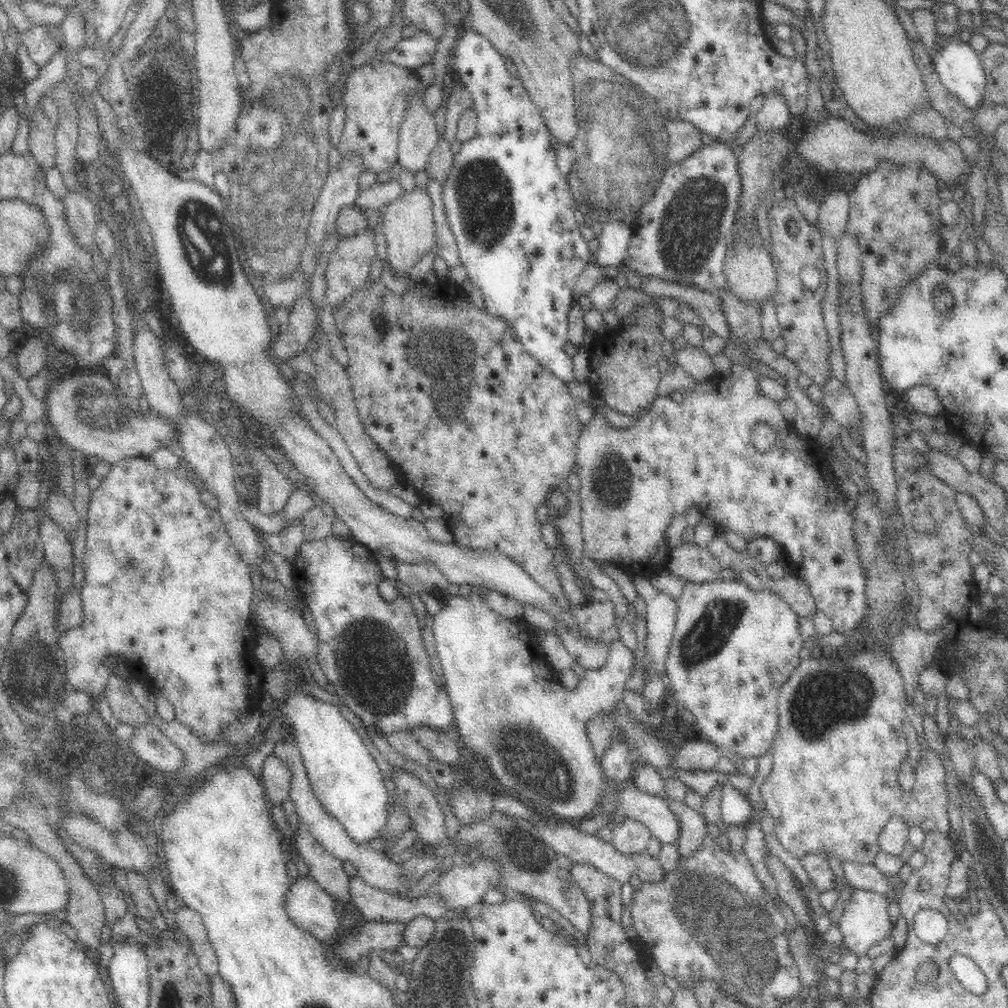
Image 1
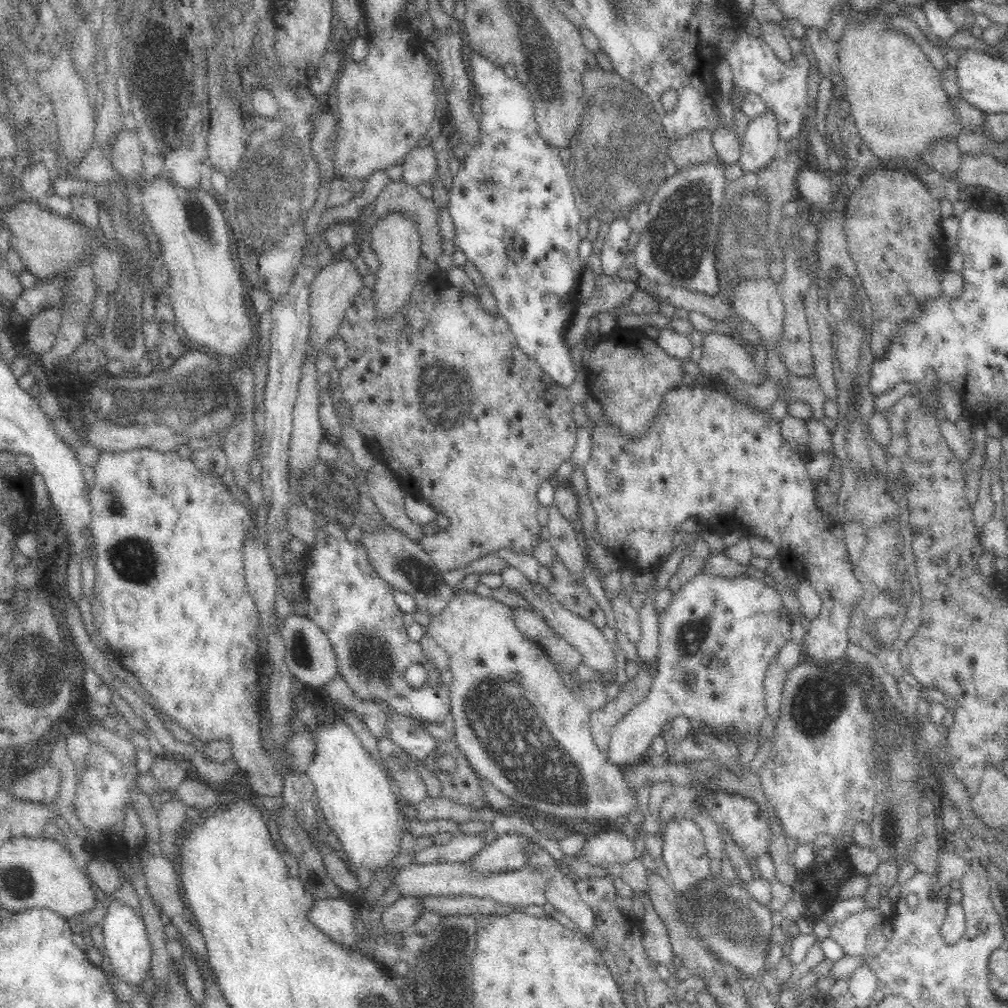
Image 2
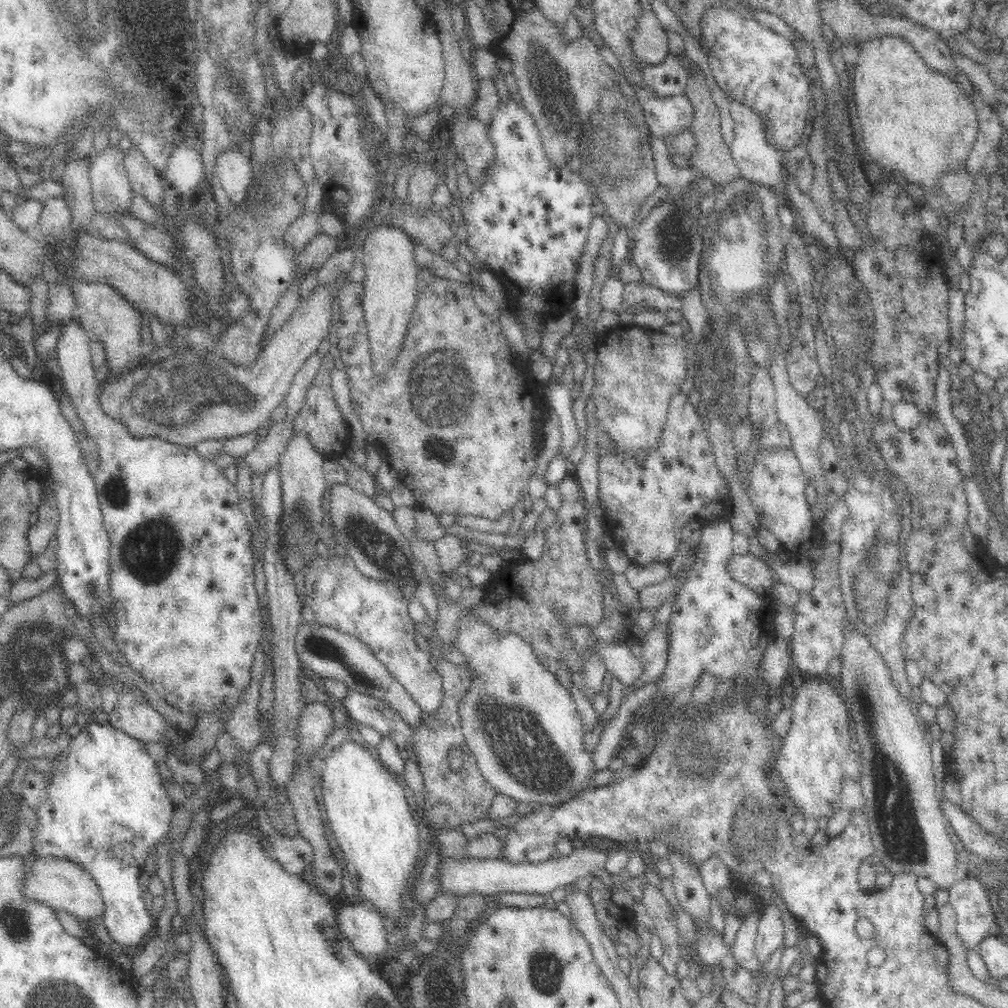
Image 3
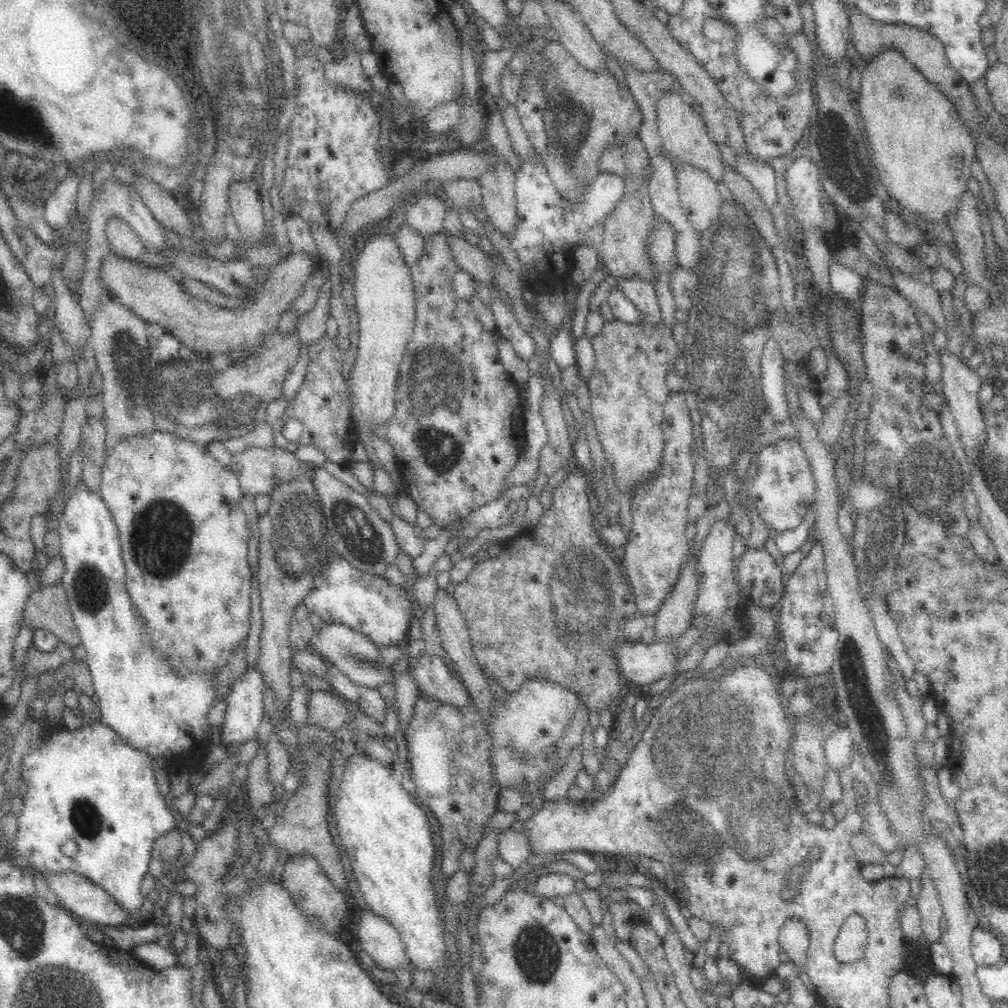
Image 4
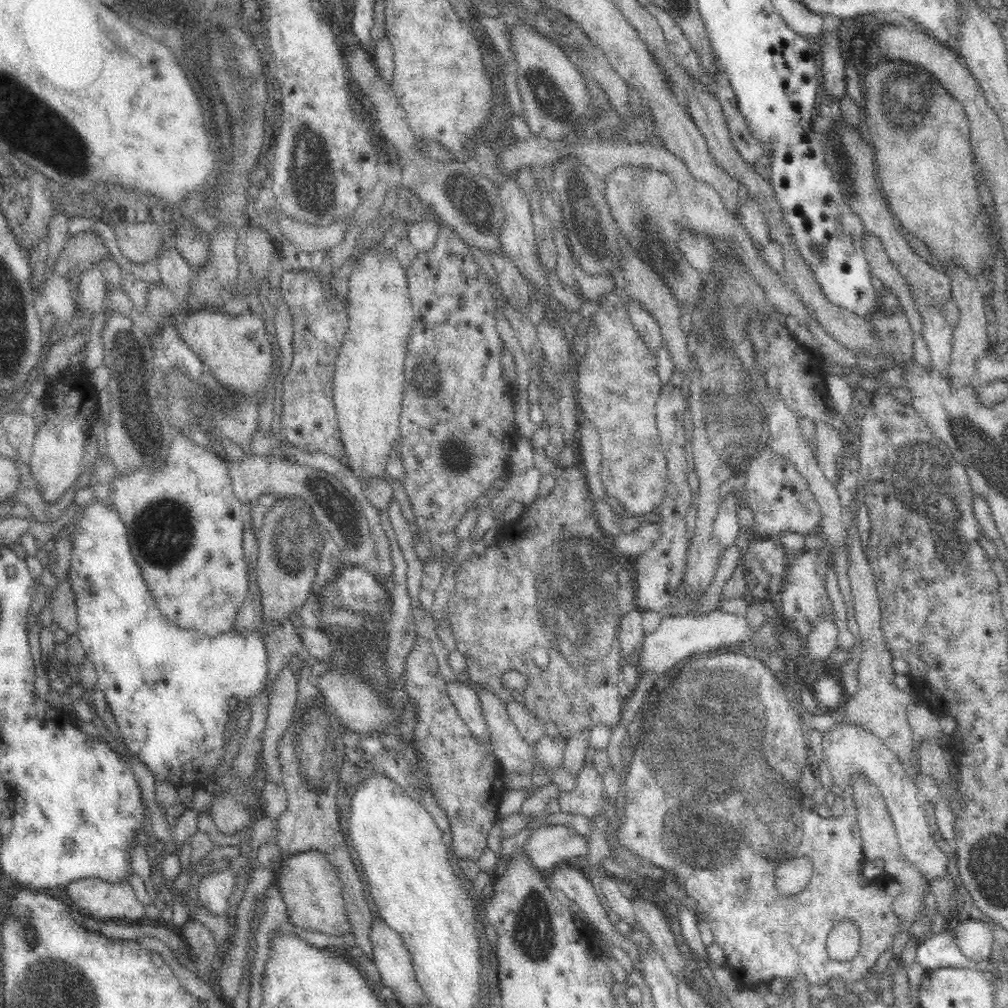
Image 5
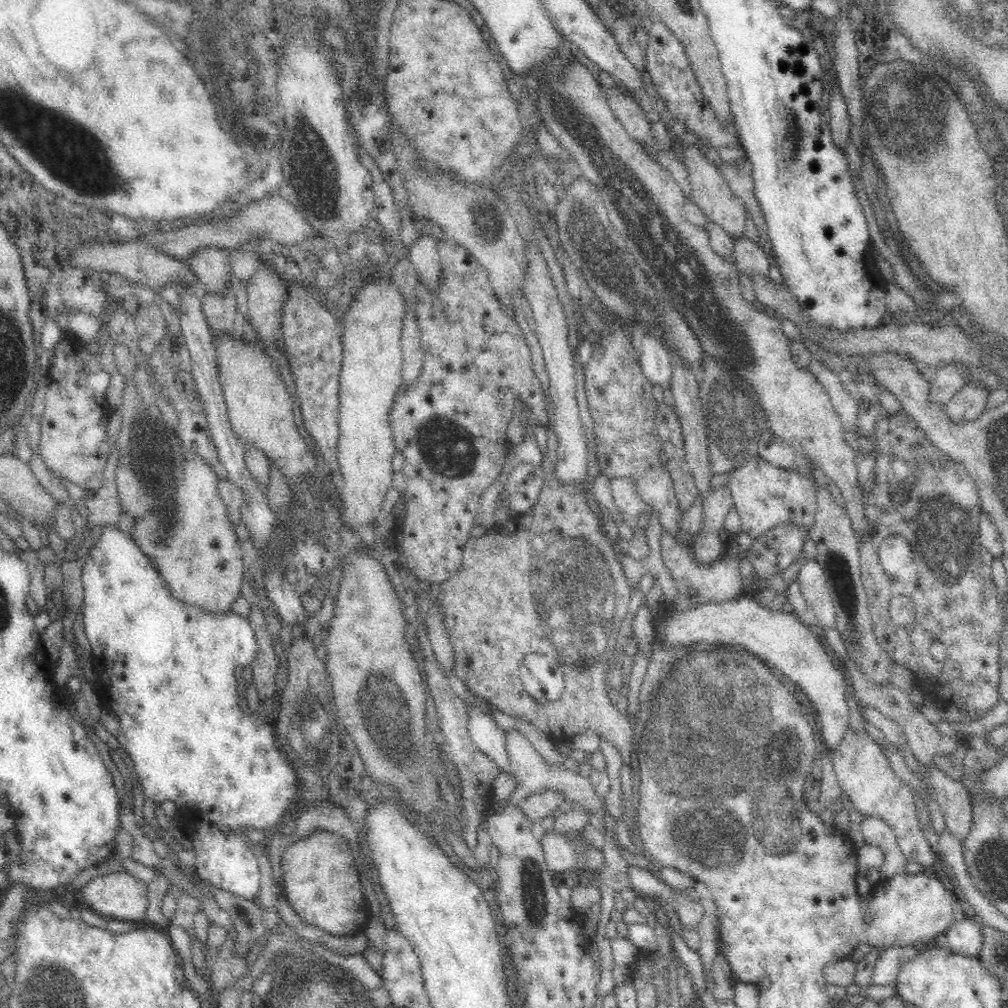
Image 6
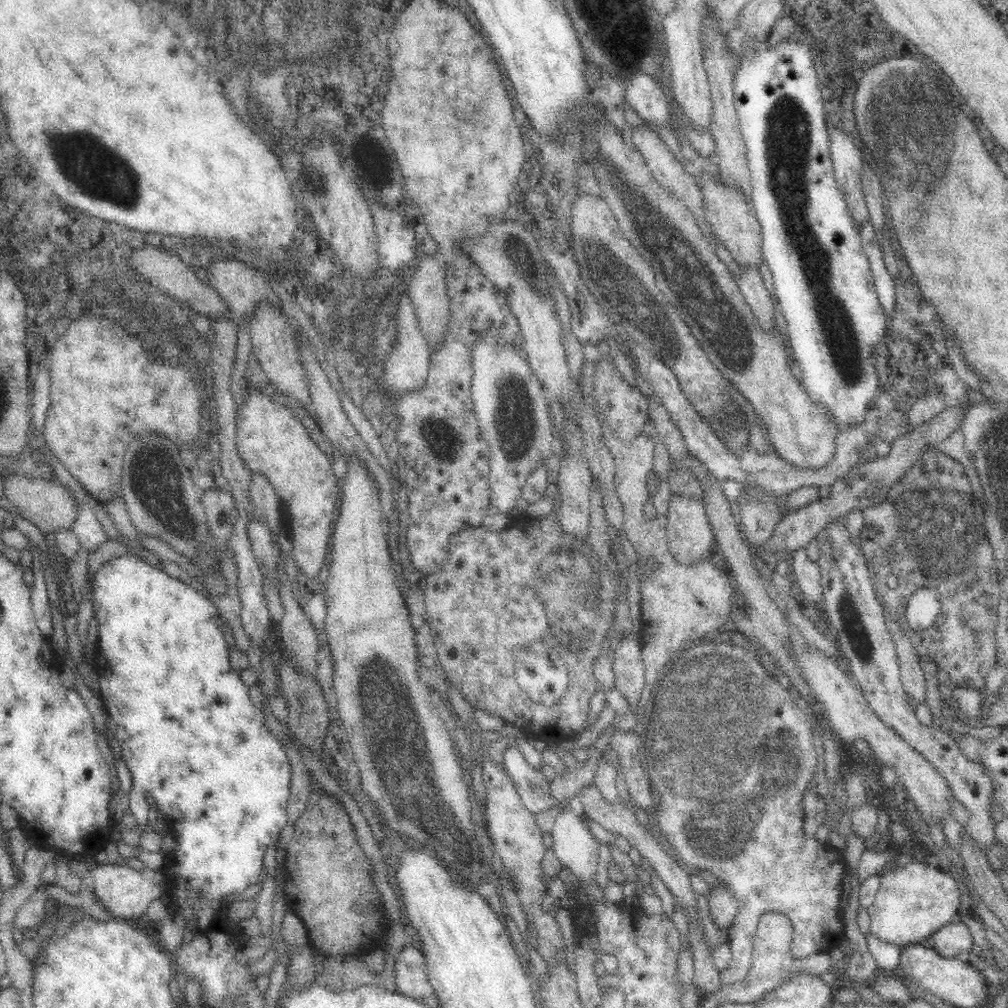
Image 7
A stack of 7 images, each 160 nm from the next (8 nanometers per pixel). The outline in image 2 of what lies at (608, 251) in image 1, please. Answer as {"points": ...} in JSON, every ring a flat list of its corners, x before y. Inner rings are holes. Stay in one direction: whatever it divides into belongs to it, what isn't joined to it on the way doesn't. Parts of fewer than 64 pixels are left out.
{"points":[[618,216,609,223,609,231,599,254,604,275,616,278,618,270,625,266,624,258,630,251,628,244,632,233,627,216]]}

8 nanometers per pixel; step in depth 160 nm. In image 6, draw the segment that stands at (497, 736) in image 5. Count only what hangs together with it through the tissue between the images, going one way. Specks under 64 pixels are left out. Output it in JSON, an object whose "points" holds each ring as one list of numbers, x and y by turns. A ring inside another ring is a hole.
{"points":[[514,727,504,732,504,742,506,753,508,753,508,765,512,767,512,776,517,782,516,789,510,797,502,802,494,802,491,805,492,814,500,814,506,806,519,806,524,800,536,793,546,792,546,790,562,794,564,800,569,803,580,803,586,809,600,812,603,808,601,800,598,799,594,791,594,785,590,782,589,777,580,775,579,772,572,771,564,767,563,763,548,764,542,755,535,749,535,746]]}

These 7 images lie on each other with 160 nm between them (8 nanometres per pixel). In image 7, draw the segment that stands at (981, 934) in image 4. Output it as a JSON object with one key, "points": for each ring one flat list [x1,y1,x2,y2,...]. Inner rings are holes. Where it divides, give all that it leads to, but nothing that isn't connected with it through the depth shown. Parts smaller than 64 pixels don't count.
{"points":[[960,919,942,927,931,937,932,946,942,957,956,957,962,952,971,952,973,949,973,936,969,926]]}

